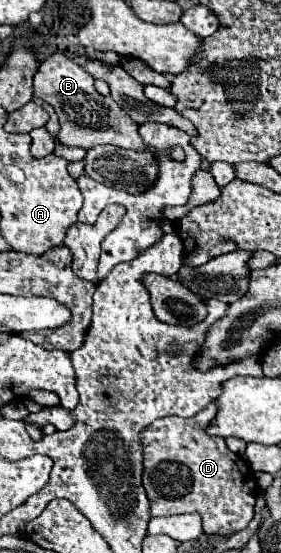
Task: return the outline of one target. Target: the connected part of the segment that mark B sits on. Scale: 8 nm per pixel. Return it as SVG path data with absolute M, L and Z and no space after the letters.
M52 53L38 65L34 75L34 99L50 103L60 119L60 133L58 141L62 145L74 145L90 149L100 143L112 143L124 149L138 149L138 151L152 151L146 147L138 135L138 125L122 113L122 109L114 103L112 97L102 97L94 89L94 79L76 65L64 53Z

